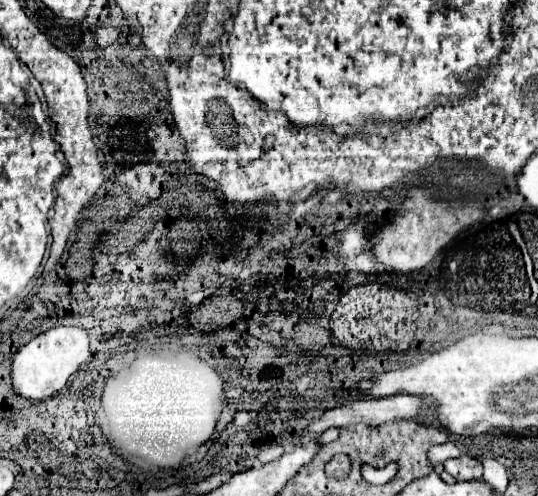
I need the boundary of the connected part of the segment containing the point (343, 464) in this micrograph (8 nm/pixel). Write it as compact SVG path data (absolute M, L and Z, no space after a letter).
M338 454L334 456L328 464L326 464L326 474L328 476L334 476L334 478L346 478L348 472L352 468L352 462L346 454Z

